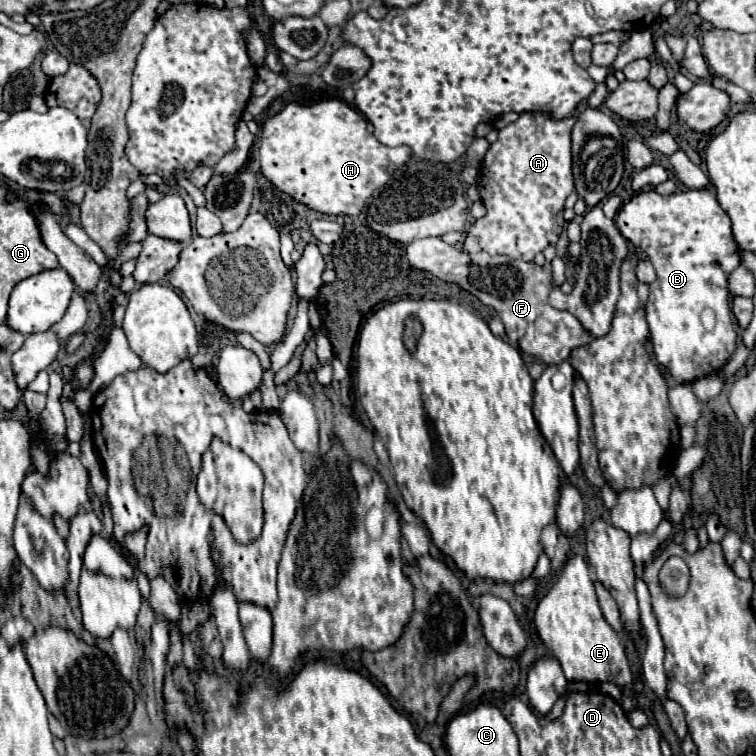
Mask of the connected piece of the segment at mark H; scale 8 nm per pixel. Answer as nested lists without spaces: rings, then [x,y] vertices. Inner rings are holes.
[[[329,99],[315,105],[299,105],[289,103],[281,113],[269,117],[263,123],[261,137],[259,137],[259,159],[261,159],[261,173],[283,193],[291,195],[295,201],[307,205],[313,211],[325,215],[359,215],[369,195],[385,185],[389,177],[409,161],[411,149],[401,147],[387,147],[375,139],[373,133],[367,131],[367,121],[361,113],[349,107],[345,101]]]

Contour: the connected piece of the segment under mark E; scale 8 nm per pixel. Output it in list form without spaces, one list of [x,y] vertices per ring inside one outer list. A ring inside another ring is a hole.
[[[575,555],[565,563],[559,581],[537,605],[535,625],[539,637],[553,651],[569,681],[611,681],[619,687],[627,687],[633,683],[625,647],[621,643],[621,637],[613,631],[613,627],[609,627],[599,609],[595,587],[589,577],[589,567],[583,557]]]

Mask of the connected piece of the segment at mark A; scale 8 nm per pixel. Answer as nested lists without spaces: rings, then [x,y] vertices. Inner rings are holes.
[[[573,111],[569,119],[549,119],[541,113],[521,113],[517,121],[499,129],[499,139],[489,147],[479,177],[479,191],[487,207],[487,215],[469,225],[461,251],[487,251],[489,255],[533,261],[537,253],[543,253],[549,245],[557,243],[563,229],[565,199],[575,191],[571,175],[571,129],[577,115],[579,111]]]

